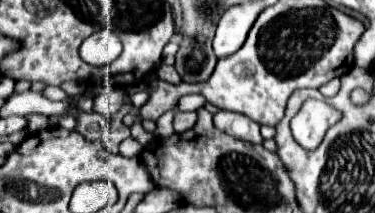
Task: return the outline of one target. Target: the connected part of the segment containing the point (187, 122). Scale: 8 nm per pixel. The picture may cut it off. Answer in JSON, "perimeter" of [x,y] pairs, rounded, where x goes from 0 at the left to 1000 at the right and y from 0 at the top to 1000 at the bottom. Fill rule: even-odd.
{"perimeter":[[[472,526],[472,535],[467,535],[467,563],[461,563],[467,620],[483,629],[483,620],[515,601],[520,573],[525,573],[525,535],[520,535],[520,526]]]}

